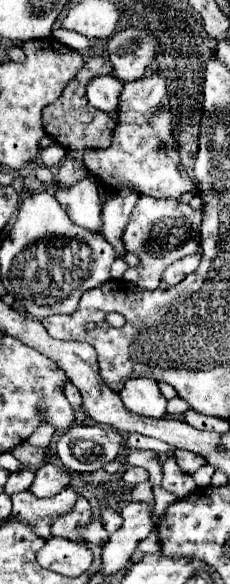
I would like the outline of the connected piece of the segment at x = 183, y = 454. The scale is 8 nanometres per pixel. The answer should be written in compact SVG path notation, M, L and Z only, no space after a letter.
M176 450L174 456L176 456L178 466L180 466L184 472L190 472L190 474L194 474L198 468L202 468L202 466L208 464L204 456L194 454L194 452L188 452L188 450Z

